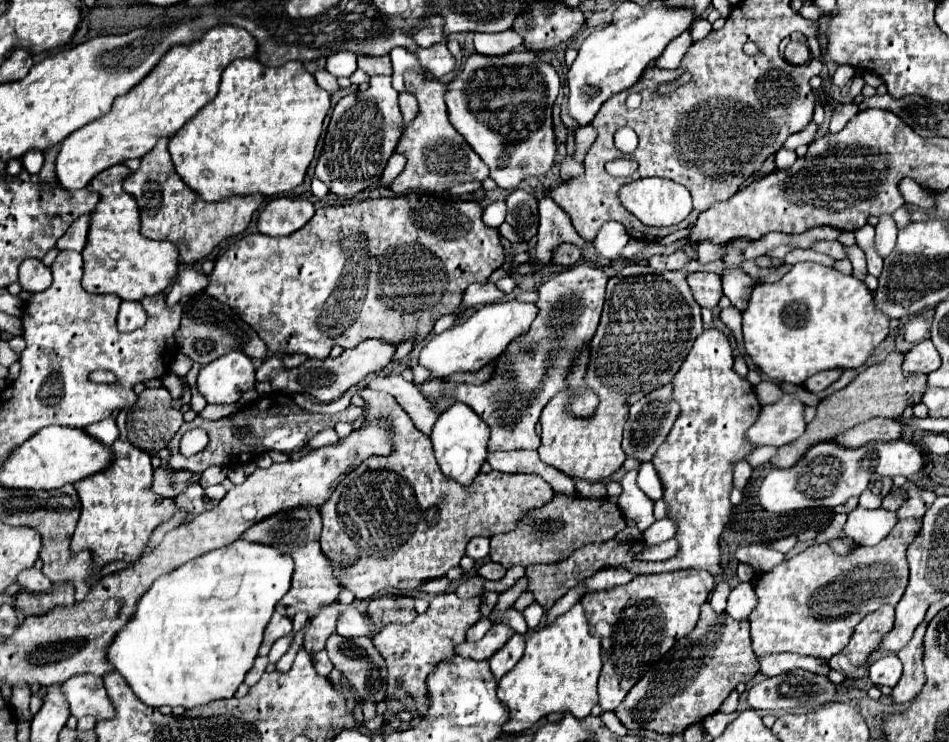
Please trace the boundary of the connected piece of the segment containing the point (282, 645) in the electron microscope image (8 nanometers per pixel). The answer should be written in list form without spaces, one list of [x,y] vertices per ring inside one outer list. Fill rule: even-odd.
[[[286,635],[286,637],[282,637],[282,641],[274,643],[274,647],[270,649],[270,655],[268,655],[270,663],[278,663],[278,659],[288,651],[290,643],[292,643],[292,635]]]

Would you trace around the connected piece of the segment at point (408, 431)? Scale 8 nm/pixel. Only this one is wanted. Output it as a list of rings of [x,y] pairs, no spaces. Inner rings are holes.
[[[362,389],[360,397],[368,405],[366,421],[372,421],[376,417],[388,417],[392,421],[394,453],[388,457],[366,459],[362,467],[354,469],[344,477],[344,481],[336,487],[330,501],[320,507],[320,515],[324,521],[320,539],[322,551],[334,563],[334,573],[340,579],[342,587],[350,589],[356,595],[356,599],[374,599],[378,595],[384,595],[386,589],[410,593],[422,581],[440,579],[448,573],[448,569],[460,565],[460,559],[464,557],[466,545],[472,537],[482,535],[490,539],[500,533],[510,533],[516,529],[516,523],[526,511],[540,509],[552,501],[552,487],[538,475],[506,475],[492,471],[488,475],[480,473],[470,487],[462,487],[460,483],[448,479],[440,471],[434,459],[430,437],[426,437],[422,431],[414,427],[412,419],[396,403],[392,395]]]

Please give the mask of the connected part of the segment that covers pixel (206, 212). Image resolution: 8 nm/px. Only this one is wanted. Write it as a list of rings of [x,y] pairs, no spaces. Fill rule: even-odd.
[[[160,139],[150,153],[140,161],[140,169],[124,181],[124,191],[130,193],[140,209],[140,233],[156,241],[172,241],[178,247],[180,263],[196,263],[206,259],[206,255],[224,239],[240,235],[256,209],[260,209],[262,195],[230,197],[222,203],[204,203],[186,187],[172,167],[168,153],[168,139]]]

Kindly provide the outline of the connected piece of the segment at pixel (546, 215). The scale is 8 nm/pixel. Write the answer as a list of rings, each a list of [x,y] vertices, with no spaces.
[[[550,196],[538,201],[538,245],[536,245],[536,263],[548,265],[550,251],[562,243],[574,243],[578,249],[584,249],[588,241],[576,235],[568,215],[554,203]]]

